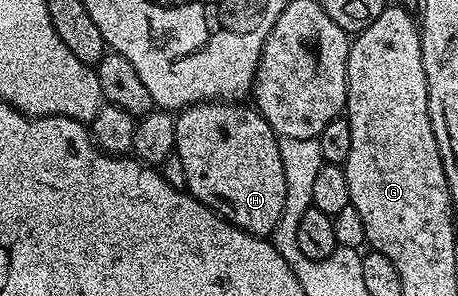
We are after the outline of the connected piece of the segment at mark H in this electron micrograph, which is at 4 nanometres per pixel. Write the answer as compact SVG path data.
M222 100L220 102L198 102L195 106L186 106L184 110L180 111L176 115L177 123L175 124L175 144L173 145L173 149L175 153L179 156L179 160L183 160L185 163L183 164L183 176L185 177L185 190L188 193L193 195L195 200L199 200L203 203L207 208L211 208L220 216L223 220L227 220L231 224L235 224L239 227L240 230L245 230L248 234L255 234L258 236L269 236L272 235L273 229L275 228L275 224L279 224L279 216L283 216L283 200L287 200L287 180L283 180L283 160L279 160L279 136L274 132L272 128L267 124L267 120L264 118L262 114L257 113L256 109L252 105L249 106L241 106L245 104L238 104L233 100Z

